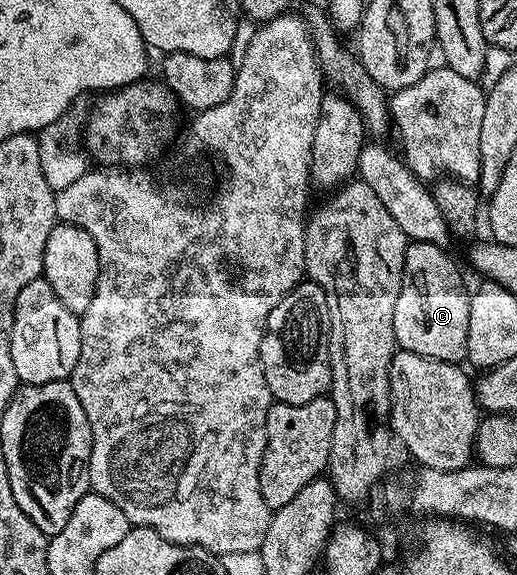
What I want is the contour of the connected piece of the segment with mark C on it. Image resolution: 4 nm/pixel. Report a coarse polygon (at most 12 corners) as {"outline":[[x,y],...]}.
{"outline":[[412,241],[398,349],[467,357],[471,294],[442,246]]}

